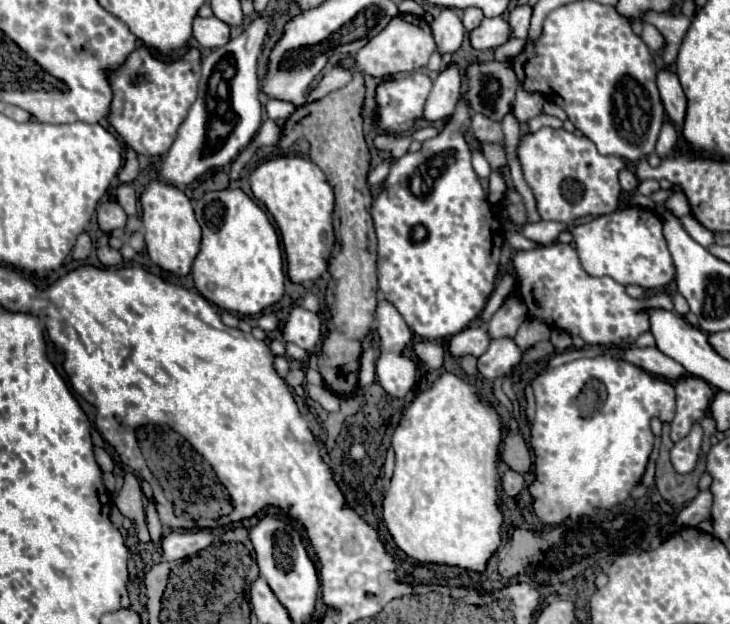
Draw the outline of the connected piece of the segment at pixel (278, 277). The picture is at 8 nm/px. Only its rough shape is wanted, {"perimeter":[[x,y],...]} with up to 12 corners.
{"perimeter":[[241,188],[195,202],[191,276],[219,308],[283,296],[277,232]]}

